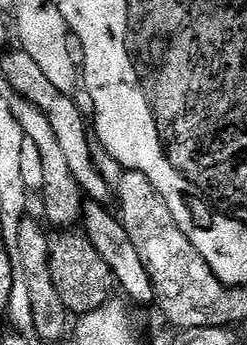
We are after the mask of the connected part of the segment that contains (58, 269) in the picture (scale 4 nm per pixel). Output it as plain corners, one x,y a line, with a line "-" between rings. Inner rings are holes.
63,229
49,238
49,269
53,273
53,285
72,316
78,317
101,309
112,302
116,294
117,284
111,273
111,267
103,260
101,253
93,249
87,236
75,229

